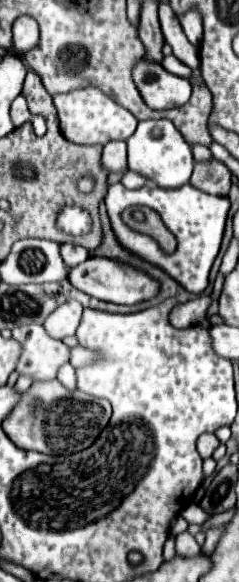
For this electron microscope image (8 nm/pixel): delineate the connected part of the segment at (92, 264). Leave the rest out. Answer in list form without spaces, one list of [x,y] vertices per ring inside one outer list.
[[[90,257],[86,263],[80,263],[78,267],[68,269],[68,281],[82,293],[96,297],[100,301],[112,301],[112,303],[124,303],[124,305],[134,305],[146,299],[152,299],[158,295],[160,285],[150,279],[146,273],[140,273],[124,263],[104,259],[104,257]]]

